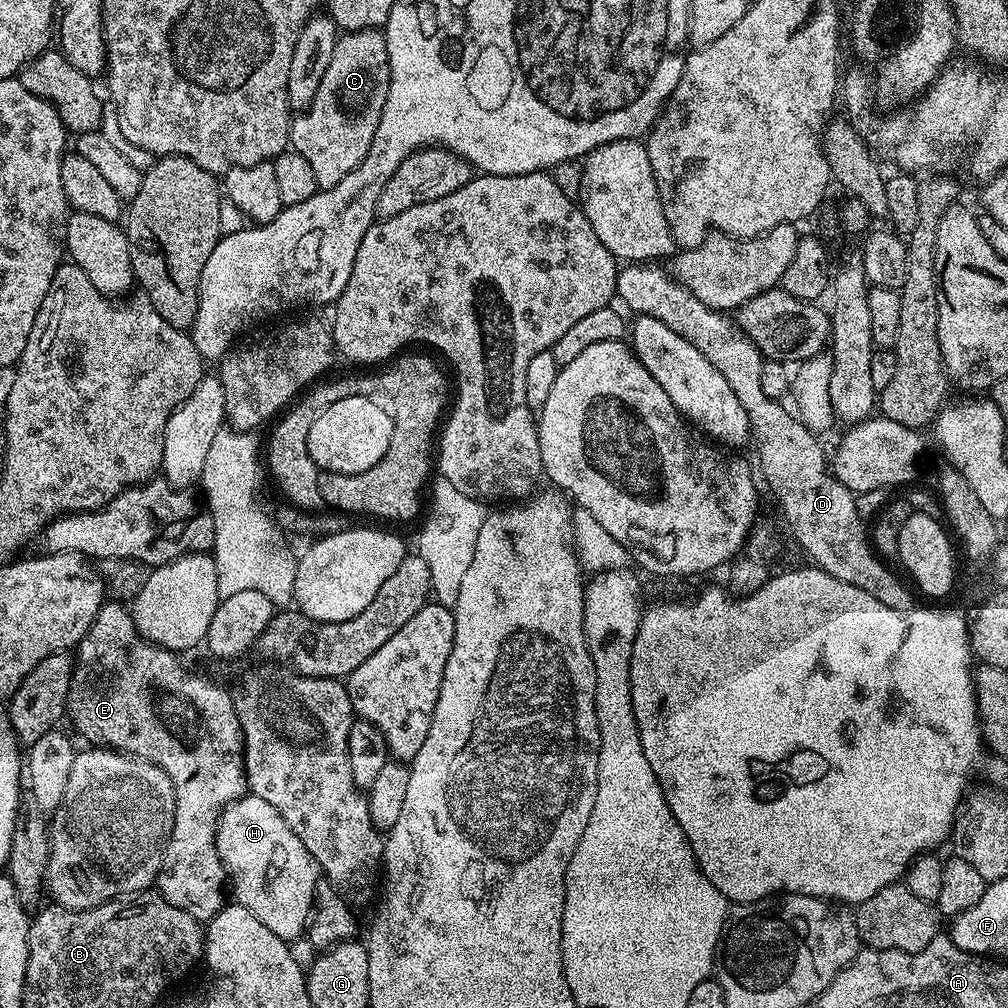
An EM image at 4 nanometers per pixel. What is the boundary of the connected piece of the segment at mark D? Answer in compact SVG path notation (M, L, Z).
M737 330L734 376L727 376L726 382L730 382L730 390L734 390L738 402L742 402L742 410L746 410L750 440L753 445L756 443L756 452L760 455L759 475L762 480L764 475L769 490L776 495L797 542L808 548L811 563L826 574L850 586L858 586L858 590L866 590L866 594L874 594L874 598L878 598L882 606L890 606L890 610L911 612L913 589L908 589L874 551L866 524L860 521L860 512L856 509L857 497L830 471L826 456L824 460L824 448L816 441L819 440L817 433L811 432L789 409L788 413L780 400L772 400L763 393L764 362L765 357L756 349L756 343Z

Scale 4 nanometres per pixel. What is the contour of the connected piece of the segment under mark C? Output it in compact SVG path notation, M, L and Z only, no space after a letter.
M371 28L361 32L344 32L337 39L334 54L330 54L330 70L322 74L314 102L290 124L291 147L302 154L306 162L310 162L317 189L338 186L338 182L342 182L342 178L346 178L346 174L350 174L350 170L354 170L360 165L362 158L366 158L366 150L370 150L370 142L374 142L374 130L378 130L378 122L382 118L382 106L386 106L389 82L390 66L383 31Z

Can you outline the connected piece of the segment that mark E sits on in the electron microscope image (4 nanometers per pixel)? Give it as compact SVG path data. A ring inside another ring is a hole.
M105 602L98 610L98 614L94 618L94 622L88 628L88 632L81 638L78 645L78 653L74 660L74 671L72 674L72 685L70 686L70 694L68 695L67 715L72 716L72 724L76 727L76 732L82 739L88 740L89 745L99 746L102 748L115 748L117 752L127 752L129 756L142 756L149 760L151 764L156 764L166 772L168 776L176 776L176 783L184 784L184 780L188 780L188 784L196 784L196 788L200 788L200 792L180 792L180 796L184 796L184 800L180 800L180 804L184 804L184 808L180 808L180 824L174 822L174 830L176 833L176 844L172 845L172 852L164 852L164 861L160 867L160 872L156 875L155 887L166 902L170 902L174 906L184 908L192 917L201 922L212 920L224 909L226 903L226 873L224 864L220 860L220 855L216 849L216 821L220 819L220 813L233 804L235 800L239 800L245 795L248 778L244 774L244 742L240 734L240 723L238 722L238 714L236 713L236 702L231 691L227 692L220 684L215 684L212 680L207 680L204 676L195 676L192 672L187 672L180 665L181 657L173 652L170 648L161 648L158 644L152 644L140 635L140 631L134 626L131 611L123 603ZM196 804L200 804L200 808L204 808L204 812L196 812ZM196 820L204 820L204 828L196 828Z

